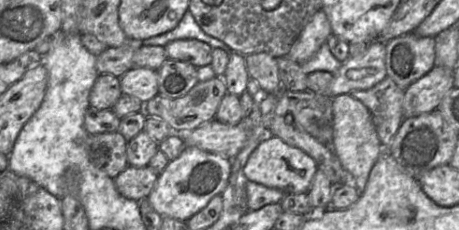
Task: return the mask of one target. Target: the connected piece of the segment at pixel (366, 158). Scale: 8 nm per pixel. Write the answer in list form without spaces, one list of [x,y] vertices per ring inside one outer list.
[[[340,94],[333,98],[333,141],[332,149],[342,167],[350,176],[352,183],[361,194],[366,187],[369,173],[386,149],[377,134],[373,116],[370,110],[350,94]]]

